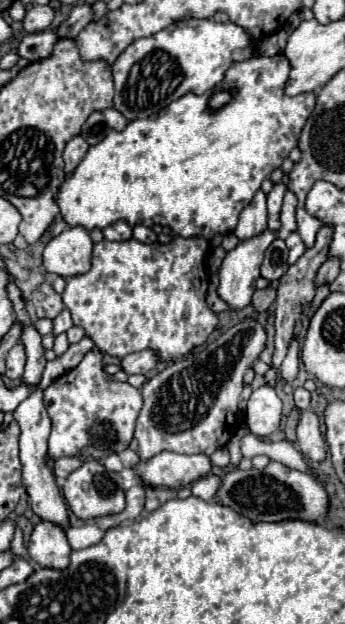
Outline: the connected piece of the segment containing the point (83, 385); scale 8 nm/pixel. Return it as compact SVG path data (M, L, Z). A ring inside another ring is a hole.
M94 346L76 368L56 378L44 390L44 406L52 420L52 432L48 438L48 458L58 460L62 456L80 456L84 460L98 460L104 458L110 450L122 452L124 448L128 448L134 436L138 412L142 408L142 396L138 388L130 386L128 382L118 382L104 372L104 352ZM110 426L118 438L112 446L110 442L92 440L94 436L100 436L104 428Z

